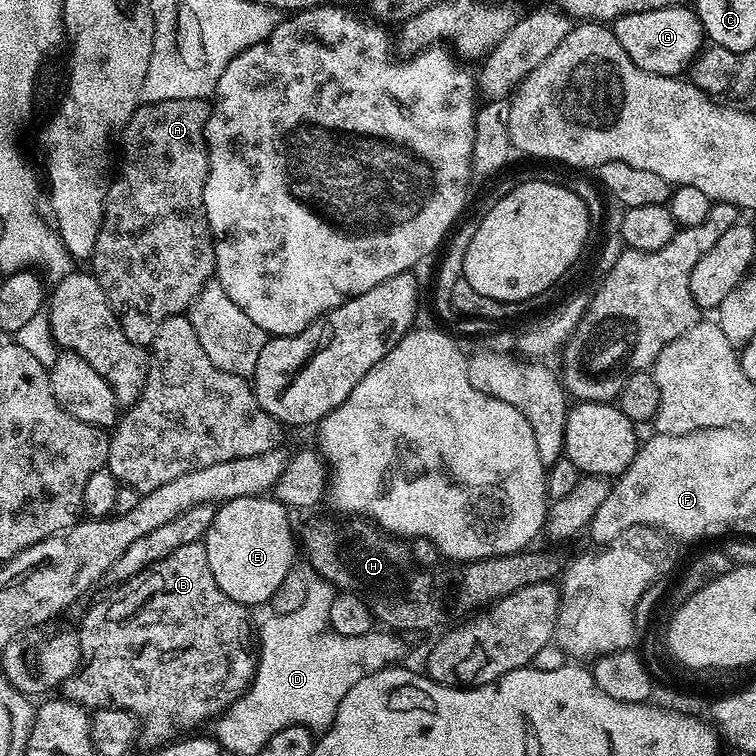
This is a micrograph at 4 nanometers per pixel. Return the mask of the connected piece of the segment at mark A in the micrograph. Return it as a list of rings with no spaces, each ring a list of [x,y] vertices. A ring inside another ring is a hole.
[[[167,100],[153,104],[144,102],[137,108],[127,126],[122,129],[124,165],[121,168],[119,165],[118,175],[108,185],[108,193],[104,199],[104,221],[98,230],[98,242],[94,242],[94,250],[90,257],[90,271],[95,276],[98,286],[102,286],[108,299],[108,305],[112,307],[122,326],[122,334],[126,334],[130,342],[141,346],[151,345],[152,339],[158,334],[158,326],[162,326],[166,318],[187,313],[198,298],[200,291],[207,286],[209,280],[213,279],[216,271],[216,246],[204,205],[204,187],[208,177],[208,140],[204,136],[204,126],[208,123],[209,111],[208,100]]]

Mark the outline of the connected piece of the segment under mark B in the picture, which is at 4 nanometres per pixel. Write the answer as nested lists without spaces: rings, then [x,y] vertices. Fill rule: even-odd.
[[[203,542],[182,546],[182,550],[174,550],[174,554],[170,554],[170,558],[162,558],[162,562],[158,562],[152,568],[142,570],[134,578],[125,580],[123,584],[108,591],[112,592],[106,593],[101,600],[96,600],[89,606],[84,621],[81,622],[80,628],[78,627],[80,667],[62,686],[63,695],[67,699],[76,704],[82,704],[89,710],[121,708],[134,714],[136,719],[140,721],[139,743],[145,744],[149,750],[155,750],[183,737],[189,730],[195,729],[192,728],[195,724],[202,723],[208,715],[211,717],[221,706],[231,704],[252,685],[252,679],[256,673],[257,653],[254,651],[254,624],[252,628],[251,622],[248,621],[249,609],[245,605],[234,602],[234,598],[222,594],[218,582],[214,582],[214,574],[210,574],[210,561],[206,559],[206,546]]]

